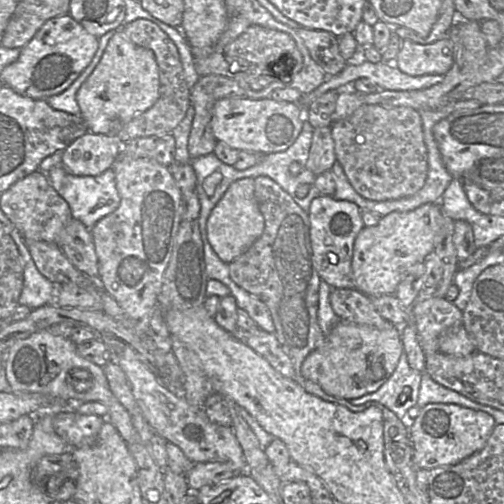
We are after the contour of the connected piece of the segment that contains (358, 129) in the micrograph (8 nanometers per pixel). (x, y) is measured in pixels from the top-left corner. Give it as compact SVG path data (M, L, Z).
M362 104L349 116L333 121L331 125L336 160L360 196L373 201L397 200L412 196L423 187L428 172L428 154L418 110L408 106Z

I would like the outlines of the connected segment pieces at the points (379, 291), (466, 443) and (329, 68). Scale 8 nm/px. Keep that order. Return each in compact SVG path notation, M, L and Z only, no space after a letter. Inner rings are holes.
M427 203L408 212L391 212L378 223L365 227L355 238L351 261L355 289L370 298L393 295L399 282L418 262L434 255L435 236L442 225L442 209L438 203Z
M427 404L409 428L412 465L415 469L434 469L458 464L485 447L495 425L494 419L482 411L455 404Z
M299 27L296 32L303 40L312 59L327 76L338 74L348 64L339 51L337 36L326 30Z

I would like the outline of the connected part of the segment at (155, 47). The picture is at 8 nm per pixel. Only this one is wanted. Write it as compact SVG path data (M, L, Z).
M136 19L124 24L121 30L129 41L140 47L150 49L154 53L159 69L159 97L149 109L126 122L116 133L116 139L120 143L126 143L139 137L172 134L171 132L183 120L191 104L190 89L185 80L178 49L159 26L147 19Z

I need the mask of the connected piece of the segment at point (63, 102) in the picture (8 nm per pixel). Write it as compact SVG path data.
M110 30L99 37L97 51L89 65L80 73L74 82L63 92L47 97L45 100L55 110L63 111L75 116L81 116L81 110L76 100L76 93L82 83L90 76L99 63L104 50L115 34L116 30Z

